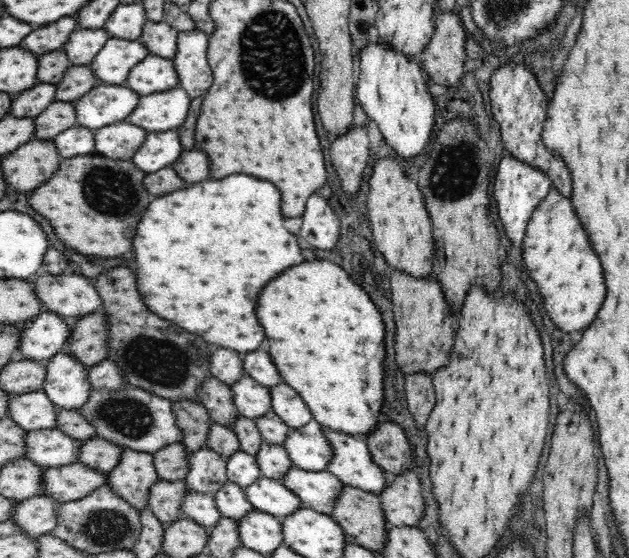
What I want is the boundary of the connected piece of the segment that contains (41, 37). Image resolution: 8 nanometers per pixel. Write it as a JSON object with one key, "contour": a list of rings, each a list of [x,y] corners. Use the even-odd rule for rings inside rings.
{"contour":[[[65,16],[45,28],[35,28],[31,34],[27,34],[19,46],[31,51],[35,55],[53,52],[63,49],[68,38],[78,29],[77,18]]]}

